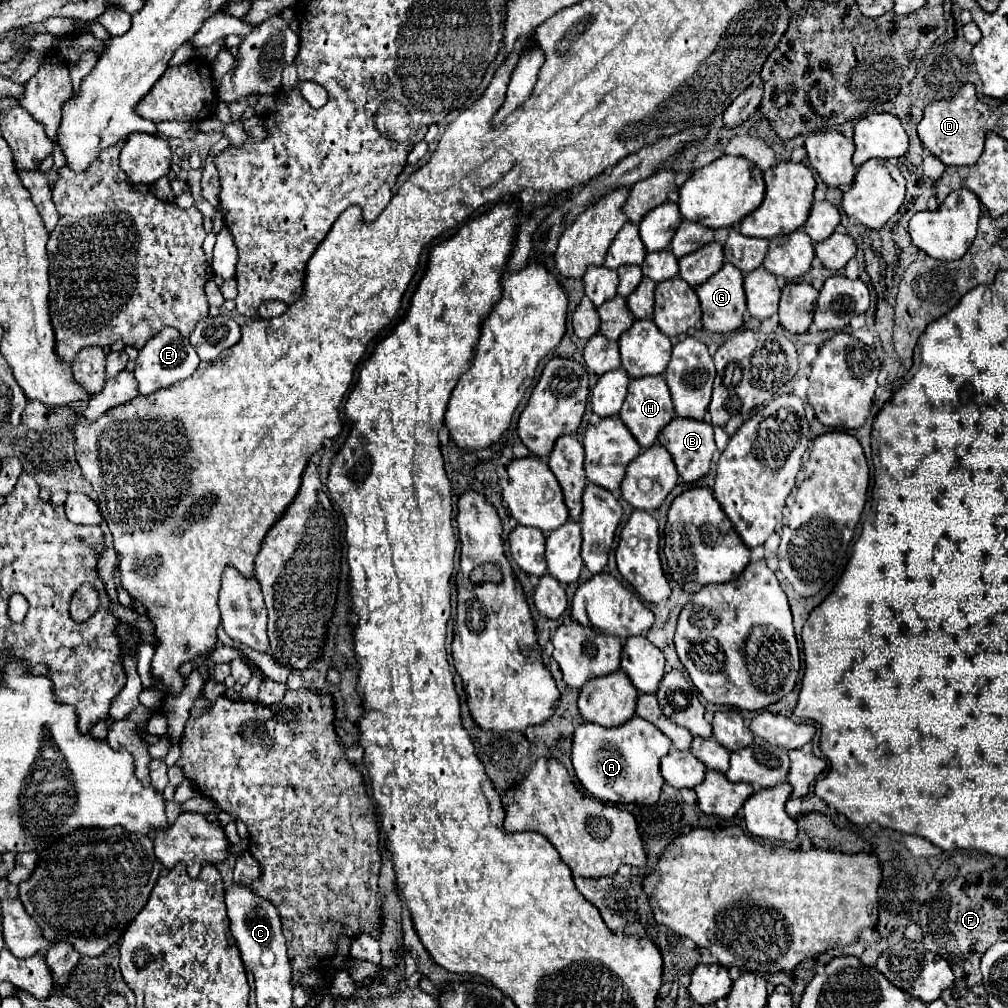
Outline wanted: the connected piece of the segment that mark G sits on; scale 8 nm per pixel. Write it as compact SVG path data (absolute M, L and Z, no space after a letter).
M725 263L713 277L695 287L701 309L703 327L711 333L731 333L743 325L745 291L743 273Z

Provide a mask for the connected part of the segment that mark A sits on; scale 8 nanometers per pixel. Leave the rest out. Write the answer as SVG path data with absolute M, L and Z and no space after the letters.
M633 715L625 725L601 727L581 723L573 733L571 761L583 789L605 803L655 805L665 783L659 773L659 761L669 753L671 741L649 721Z

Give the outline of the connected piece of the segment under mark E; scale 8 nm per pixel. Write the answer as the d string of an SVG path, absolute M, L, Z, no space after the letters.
M163 329L159 331L151 341L147 341L147 345L139 351L137 363L135 363L135 379L139 383L139 393L141 395L151 395L153 391L161 389L161 387L169 387L173 383L179 383L181 379L189 377L199 365L199 357L193 349L193 345L189 343L187 337L183 337L177 329Z

